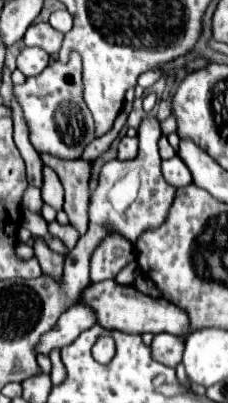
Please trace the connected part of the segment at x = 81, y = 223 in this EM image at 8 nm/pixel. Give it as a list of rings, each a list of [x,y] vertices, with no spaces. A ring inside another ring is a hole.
[[[41,154],[43,164],[51,166],[63,188],[65,188],[65,204],[63,210],[69,216],[69,222],[81,232],[87,232],[89,216],[87,216],[87,204],[91,198],[89,190],[89,178],[91,178],[91,160],[61,160],[51,154]]]

